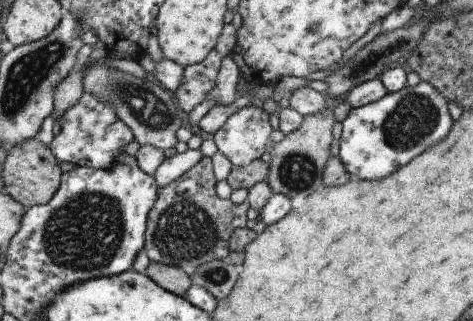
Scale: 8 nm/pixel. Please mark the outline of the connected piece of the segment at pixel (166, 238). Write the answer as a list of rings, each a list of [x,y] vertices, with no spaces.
[[[204,158],[180,179],[161,187],[145,233],[150,262],[180,266],[192,275],[199,265],[230,255],[230,237],[238,228],[248,225],[251,203],[246,200],[237,204],[220,197],[217,182],[213,162]]]

